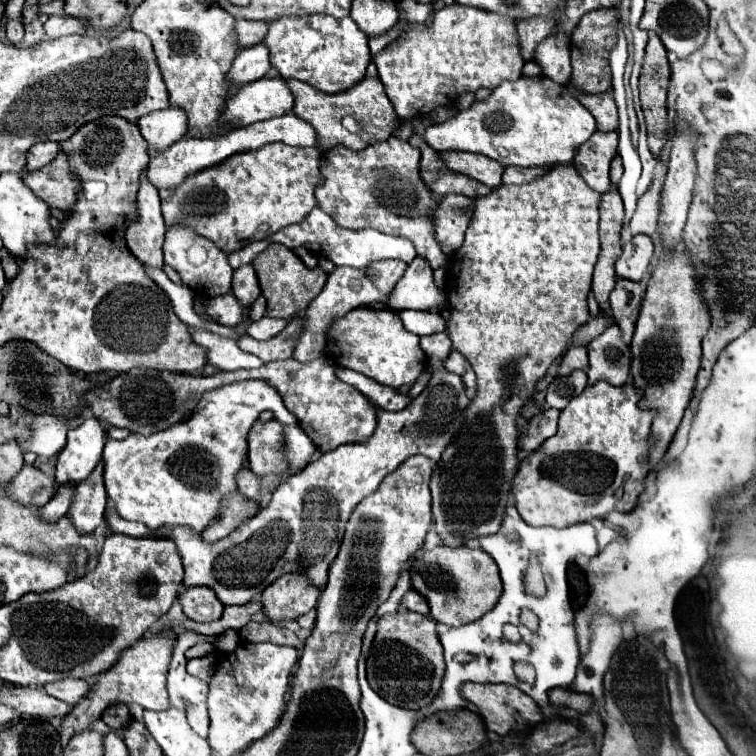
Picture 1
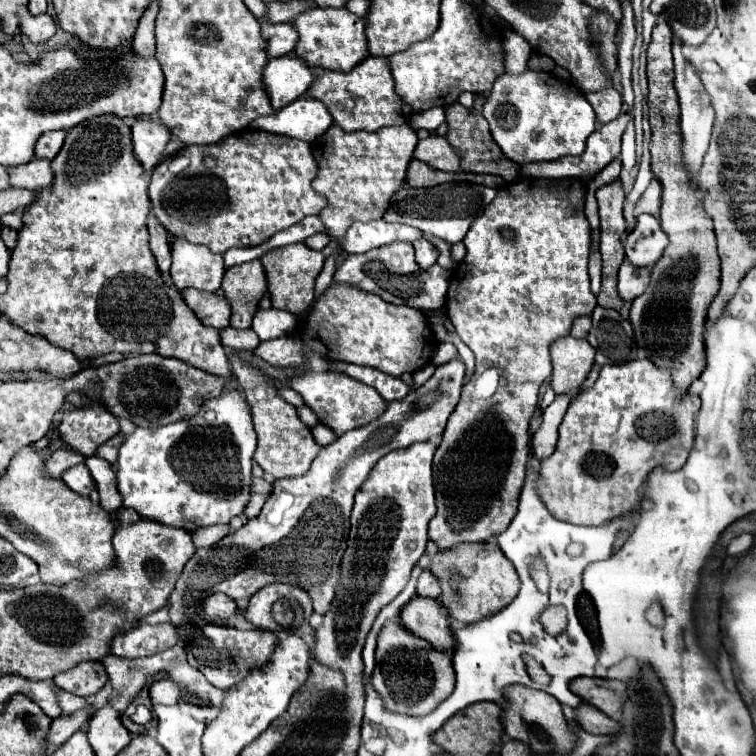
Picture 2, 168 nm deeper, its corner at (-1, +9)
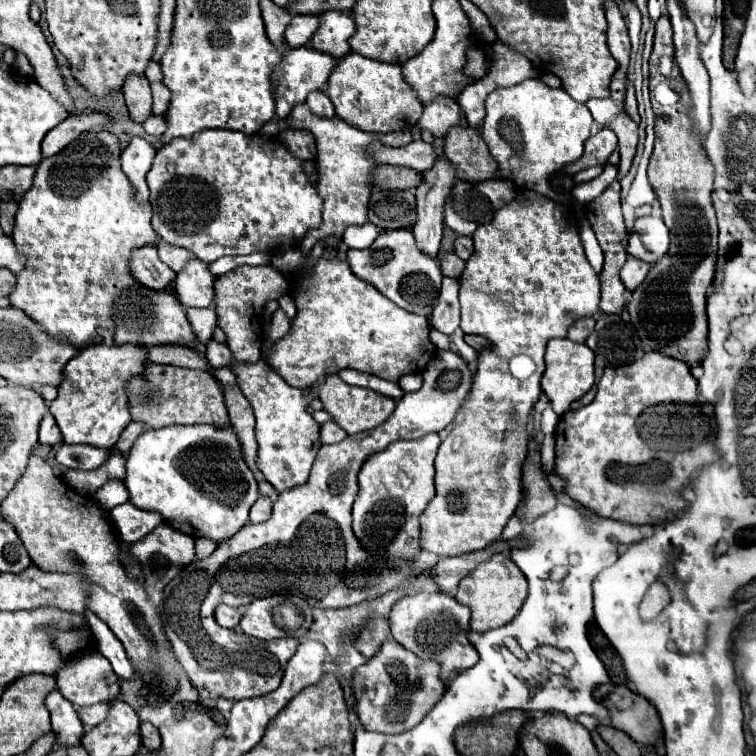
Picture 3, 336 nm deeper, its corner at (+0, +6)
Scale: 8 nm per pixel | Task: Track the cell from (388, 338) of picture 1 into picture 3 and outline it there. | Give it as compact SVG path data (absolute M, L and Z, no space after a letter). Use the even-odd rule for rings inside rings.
M319 257L315 263L311 263L309 269L301 275L299 283L293 287L293 301L297 305L297 315L291 321L291 331L273 345L271 355L267 357L267 363L293 387L311 387L319 381L319 377L339 373L341 369L357 369L387 381L399 381L407 373L421 373L429 359L433 359L437 353L429 339L427 317L397 307L371 283L357 279L347 261L339 261L337 257Z

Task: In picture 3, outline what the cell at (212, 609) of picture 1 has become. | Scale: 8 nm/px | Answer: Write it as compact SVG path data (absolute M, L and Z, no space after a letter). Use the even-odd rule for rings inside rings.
M219 605L215 609L215 619L221 627L225 629L235 629L239 625L239 619L241 619L241 613L233 607L227 607L227 605Z

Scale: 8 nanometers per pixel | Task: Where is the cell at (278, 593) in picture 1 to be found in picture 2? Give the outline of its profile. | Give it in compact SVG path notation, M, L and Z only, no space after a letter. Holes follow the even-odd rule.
M274 582L274 584L268 584L268 586L260 588L250 598L250 604L248 604L244 616L256 628L262 628L262 630L278 630L280 626L272 618L272 606L274 606L276 600L280 600L284 596L284 590L290 590L290 586L286 588L286 584L280 584L280 582Z

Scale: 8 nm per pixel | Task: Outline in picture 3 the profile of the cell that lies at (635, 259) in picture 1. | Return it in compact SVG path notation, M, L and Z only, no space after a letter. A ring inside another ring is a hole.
M639 217L629 235L627 253L645 261L655 263L669 249L669 229L659 217Z

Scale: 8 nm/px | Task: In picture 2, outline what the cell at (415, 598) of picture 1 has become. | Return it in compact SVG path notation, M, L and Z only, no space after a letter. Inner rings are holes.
M424 570L418 578L418 586L416 586L416 594L424 596L424 598L440 598L440 586L436 582L436 578Z

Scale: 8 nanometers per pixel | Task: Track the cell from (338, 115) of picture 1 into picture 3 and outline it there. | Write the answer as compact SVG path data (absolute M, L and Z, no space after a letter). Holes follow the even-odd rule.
M349 53L335 67L329 79L327 95L335 105L337 117L345 119L349 125L361 131L371 133L391 133L399 129L411 129L423 113L423 105L419 103L415 91L403 79L399 65L373 61L357 53Z

